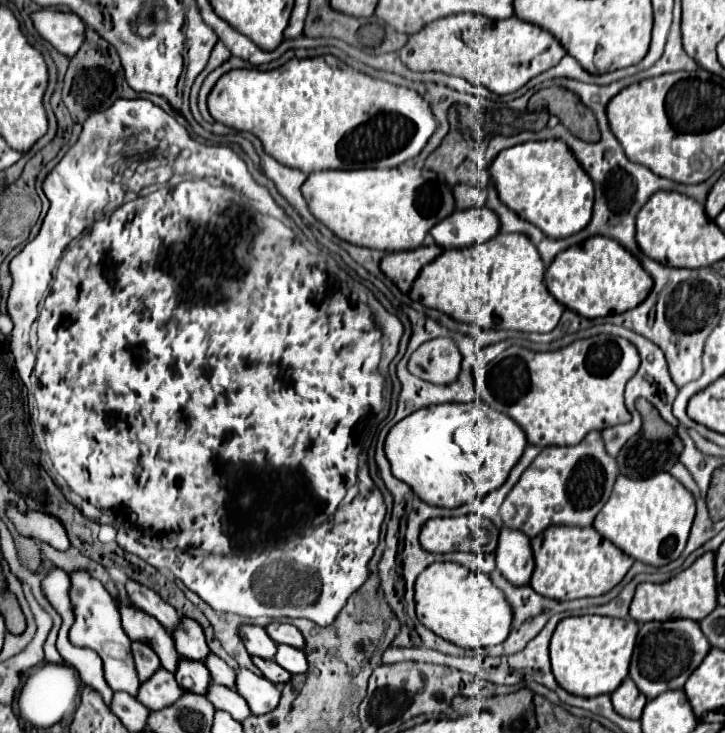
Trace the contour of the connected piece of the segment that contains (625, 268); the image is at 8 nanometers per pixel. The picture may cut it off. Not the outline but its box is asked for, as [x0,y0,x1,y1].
[544,235,652,319]

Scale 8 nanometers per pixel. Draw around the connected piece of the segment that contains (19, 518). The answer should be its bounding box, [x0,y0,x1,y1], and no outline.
[6,503,70,551]

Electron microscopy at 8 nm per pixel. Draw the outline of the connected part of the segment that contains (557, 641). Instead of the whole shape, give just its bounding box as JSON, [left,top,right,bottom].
[550,615,638,697]

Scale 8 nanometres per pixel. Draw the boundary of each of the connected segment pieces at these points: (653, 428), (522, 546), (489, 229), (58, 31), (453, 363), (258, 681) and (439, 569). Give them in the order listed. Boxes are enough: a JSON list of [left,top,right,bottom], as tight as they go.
[[616,399,682,479],[496,529,534,585],[432,207,500,249],[30,9,84,57],[408,337,462,385],[236,669,280,715],[414,563,512,649]]

